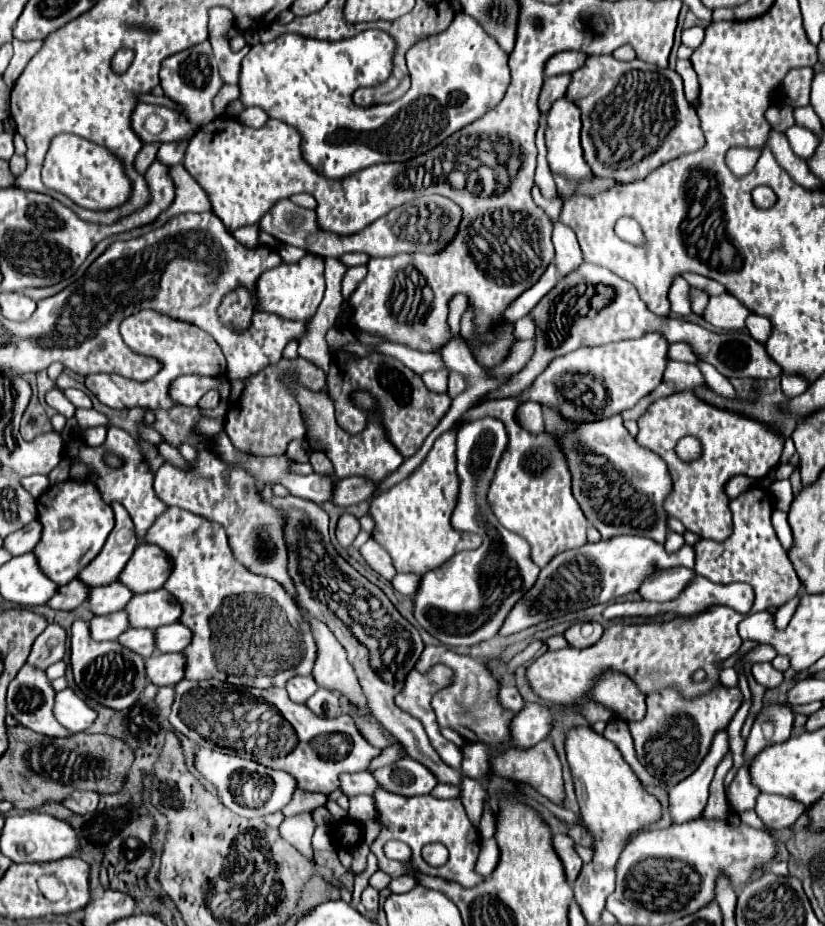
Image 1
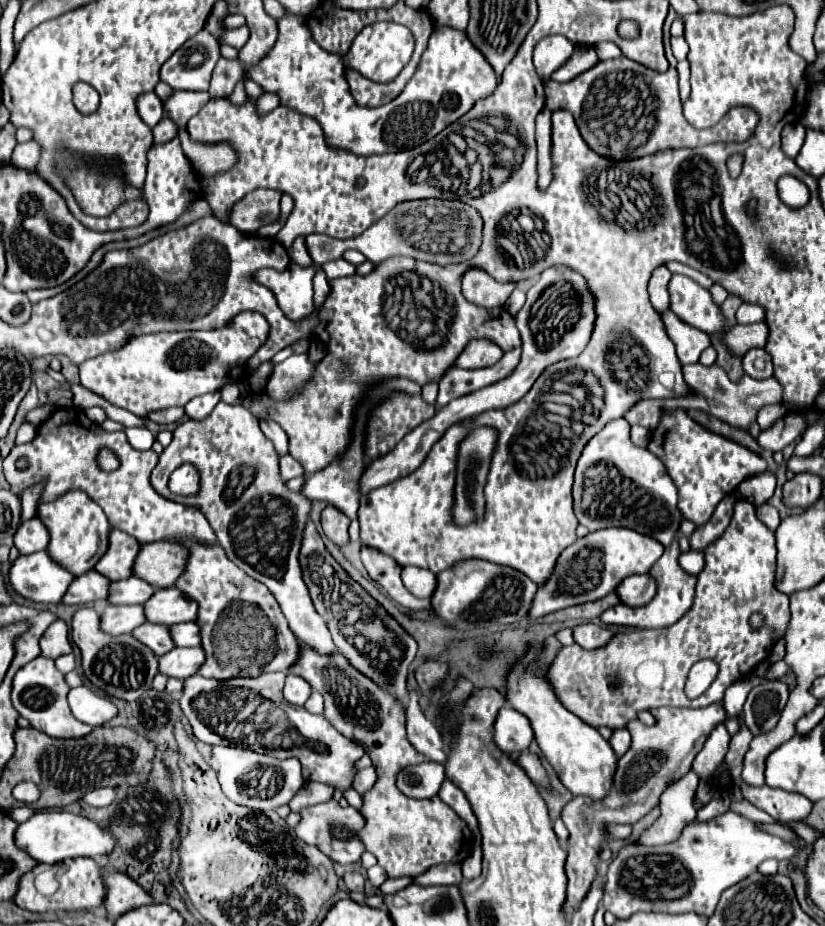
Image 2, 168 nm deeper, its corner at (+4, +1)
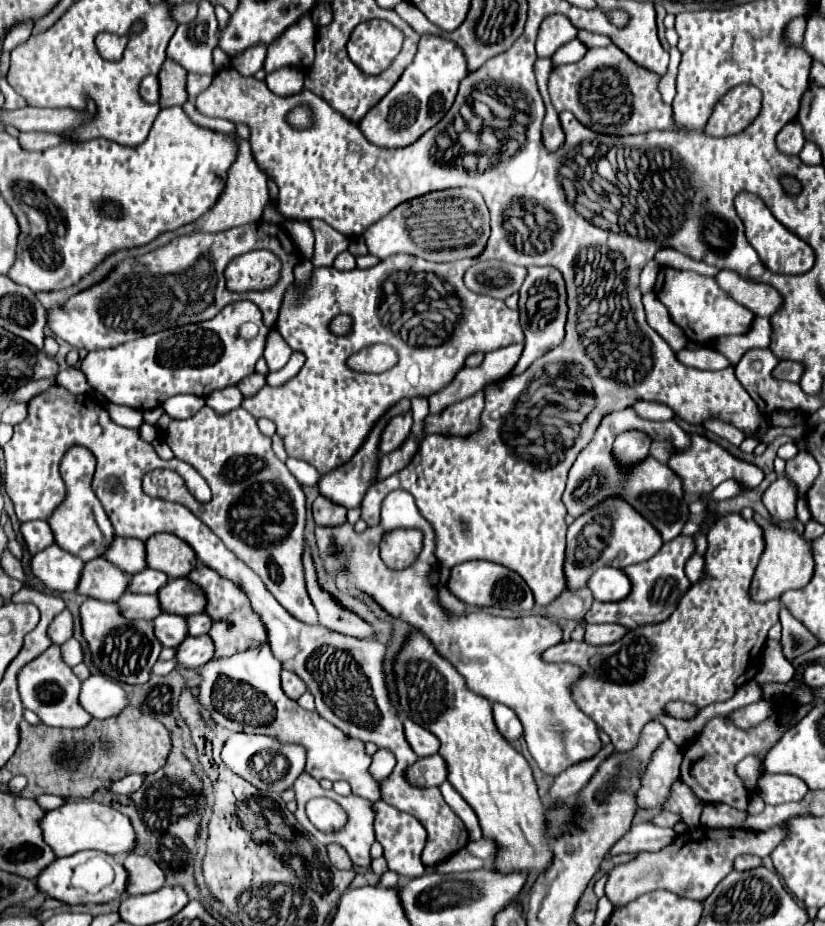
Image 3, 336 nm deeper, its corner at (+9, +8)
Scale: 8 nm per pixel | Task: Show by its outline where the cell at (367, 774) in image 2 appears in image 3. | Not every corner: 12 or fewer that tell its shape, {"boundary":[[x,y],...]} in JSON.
{"boundary":[[389,749],[373,755],[373,771],[387,777],[397,759]]}

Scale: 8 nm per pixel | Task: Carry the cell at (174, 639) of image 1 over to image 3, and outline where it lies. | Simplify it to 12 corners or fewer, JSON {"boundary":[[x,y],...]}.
{"boundary":[[205,613],[189,615],[189,635],[205,635],[211,619]]}

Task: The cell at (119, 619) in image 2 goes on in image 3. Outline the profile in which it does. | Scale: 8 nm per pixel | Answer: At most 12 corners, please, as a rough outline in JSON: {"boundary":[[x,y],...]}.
{"boundary":[[127,591],[117,603],[127,619],[163,613],[157,595]]}

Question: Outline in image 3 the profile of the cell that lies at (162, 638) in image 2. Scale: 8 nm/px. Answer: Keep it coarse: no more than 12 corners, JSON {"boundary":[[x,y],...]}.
{"boundary":[[163,613],[153,619],[163,647],[177,647],[189,635],[185,617]]}

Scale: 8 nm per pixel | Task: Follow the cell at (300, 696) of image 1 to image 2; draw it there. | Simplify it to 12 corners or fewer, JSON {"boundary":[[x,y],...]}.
{"boundary":[[286,676],[284,698],[304,706],[312,688],[296,676]]}

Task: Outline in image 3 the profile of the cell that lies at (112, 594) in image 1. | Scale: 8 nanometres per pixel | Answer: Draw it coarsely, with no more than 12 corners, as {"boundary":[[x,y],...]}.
{"boundary":[[145,569],[131,577],[129,591],[157,593],[169,577]]}

